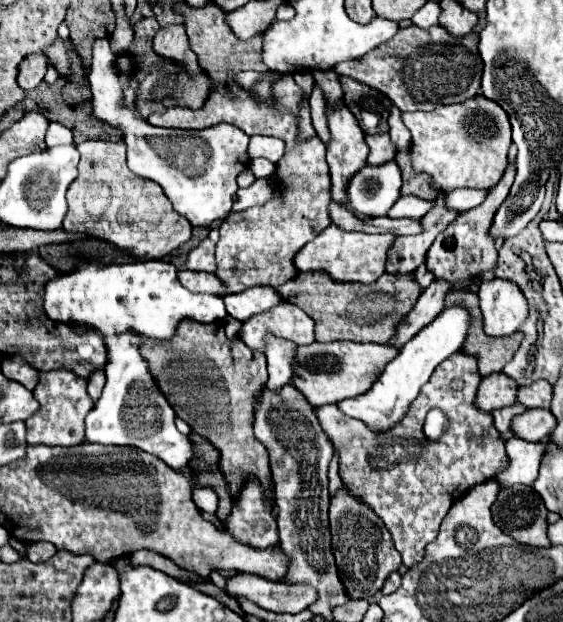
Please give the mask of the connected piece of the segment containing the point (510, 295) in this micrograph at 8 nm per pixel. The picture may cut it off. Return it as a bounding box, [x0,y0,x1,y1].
[477,280,529,336]

